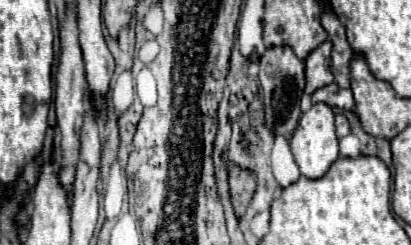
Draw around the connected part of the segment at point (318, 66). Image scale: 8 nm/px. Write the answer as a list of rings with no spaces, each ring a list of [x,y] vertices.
[[[327,39],[325,43],[321,43],[315,51],[309,53],[309,57],[305,59],[305,93],[311,95],[313,91],[331,85],[333,83],[333,73],[331,73],[331,41]]]

